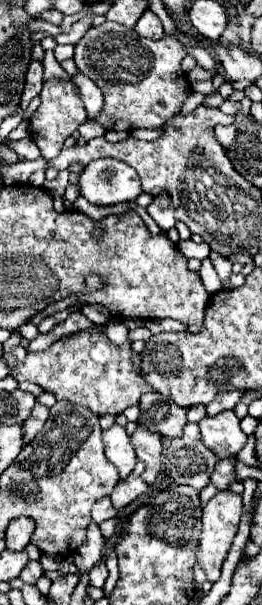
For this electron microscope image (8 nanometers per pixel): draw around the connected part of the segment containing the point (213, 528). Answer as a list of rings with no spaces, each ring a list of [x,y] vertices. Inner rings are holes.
[[[230,490],[218,492],[206,506],[202,516],[202,538],[198,548],[198,562],[210,576],[210,582],[220,578],[220,566],[226,560],[232,540],[238,532],[242,514],[242,496]]]

